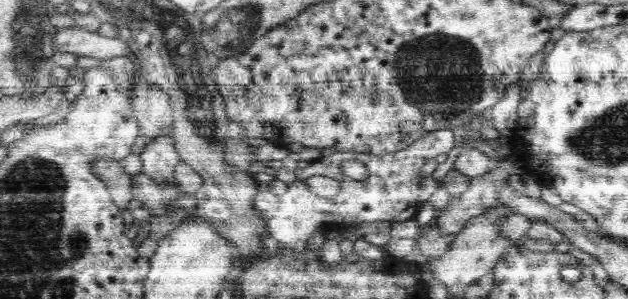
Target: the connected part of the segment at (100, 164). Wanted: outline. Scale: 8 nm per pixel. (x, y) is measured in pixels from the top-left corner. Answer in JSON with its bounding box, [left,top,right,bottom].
[91,157,132,212]

